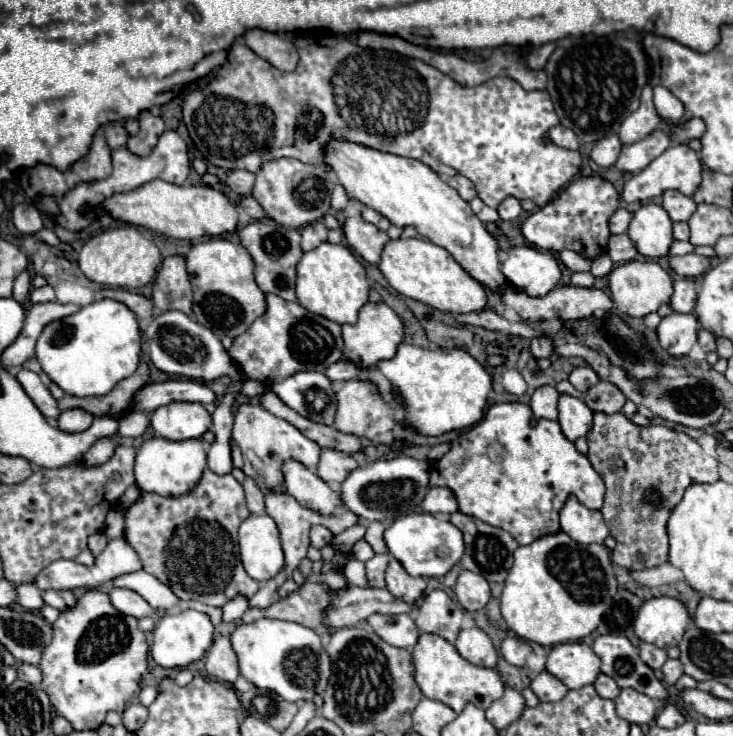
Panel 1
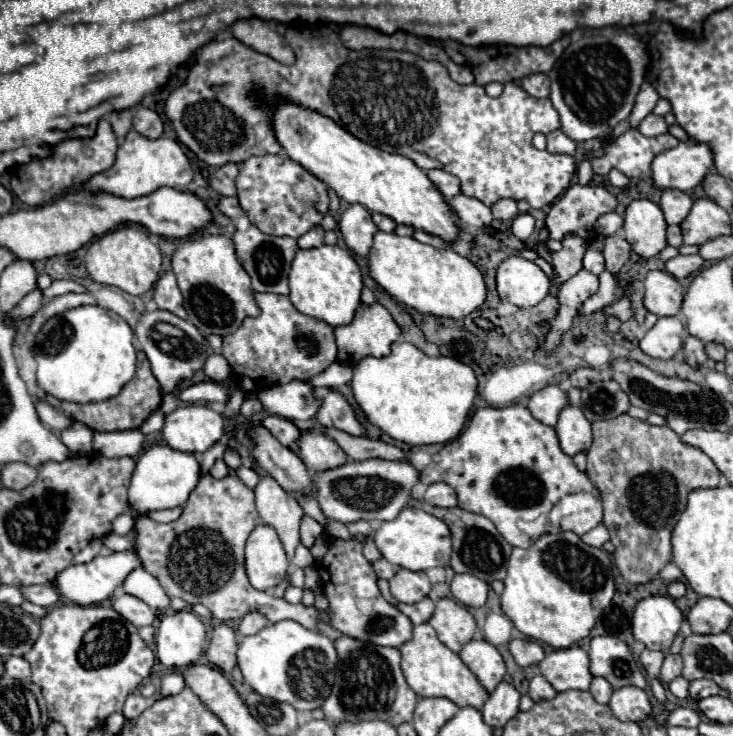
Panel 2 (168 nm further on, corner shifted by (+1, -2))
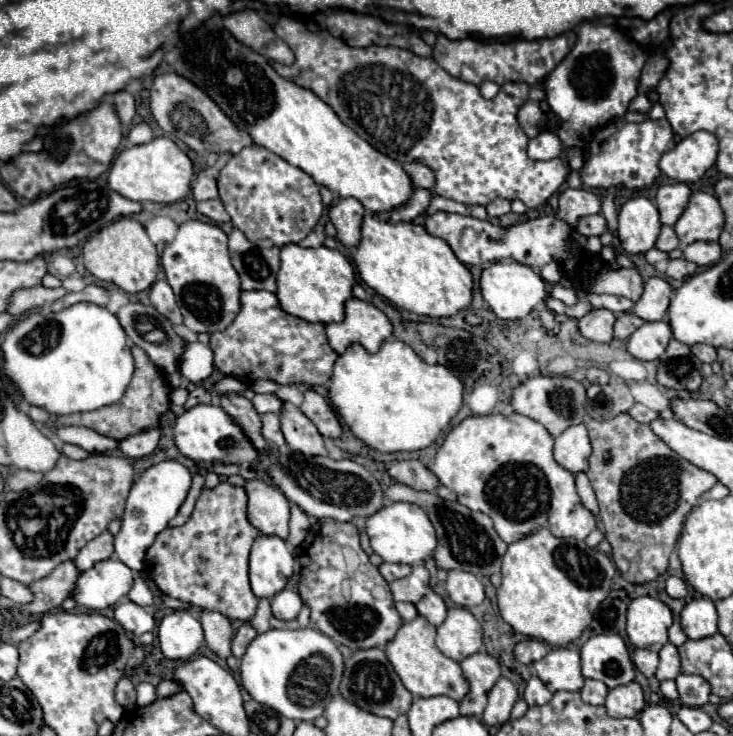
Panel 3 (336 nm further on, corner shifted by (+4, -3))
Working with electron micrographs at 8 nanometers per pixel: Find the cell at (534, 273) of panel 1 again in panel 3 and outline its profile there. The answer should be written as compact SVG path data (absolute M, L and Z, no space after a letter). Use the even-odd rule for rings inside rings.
M495 262L481 274L481 294L489 308L501 320L517 320L525 318L539 302L547 298L547 286L543 278L529 266L517 262Z

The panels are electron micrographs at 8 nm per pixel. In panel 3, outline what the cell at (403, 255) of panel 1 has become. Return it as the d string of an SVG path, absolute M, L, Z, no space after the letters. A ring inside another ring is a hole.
M365 214L361 240L355 250L355 266L361 280L395 306L423 316L455 316L473 300L471 272L453 256L445 240L427 232L415 222L381 222L375 214Z

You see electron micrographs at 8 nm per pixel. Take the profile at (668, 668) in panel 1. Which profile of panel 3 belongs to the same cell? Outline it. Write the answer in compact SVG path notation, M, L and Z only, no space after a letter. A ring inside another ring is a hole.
M667 642L659 650L659 668L657 668L655 676L657 676L657 680L669 680L669 678L677 678L679 674L681 674L679 652L671 642Z

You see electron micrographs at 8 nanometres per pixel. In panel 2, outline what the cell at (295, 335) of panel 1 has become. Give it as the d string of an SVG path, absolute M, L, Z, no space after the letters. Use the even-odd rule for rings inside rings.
M256 293L254 295L258 307L260 307L260 315L256 319L244 319L242 327L230 335L224 337L224 345L222 345L222 355L226 357L226 361L232 367L232 375L234 381L248 393L256 393L264 387L270 385L280 385L280 383L288 383L292 379L312 379L318 373L322 373L330 363L336 361L336 341L334 341L334 329L310 315L300 313L288 297L284 295L274 295L274 293Z

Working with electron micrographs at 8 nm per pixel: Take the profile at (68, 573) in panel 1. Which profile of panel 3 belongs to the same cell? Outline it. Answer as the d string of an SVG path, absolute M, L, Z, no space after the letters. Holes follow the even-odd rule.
M109 558L97 562L91 570L81 572L73 598L79 602L79 606L103 610L125 596L131 586L133 570L127 568L121 560Z

